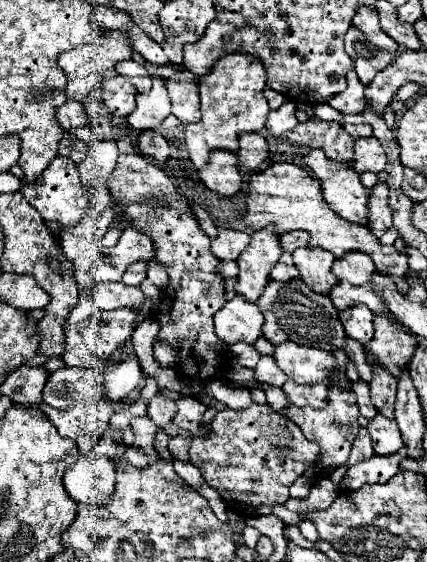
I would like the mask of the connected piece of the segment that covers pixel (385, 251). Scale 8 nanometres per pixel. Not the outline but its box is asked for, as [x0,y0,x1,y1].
[243,163,409,291]

